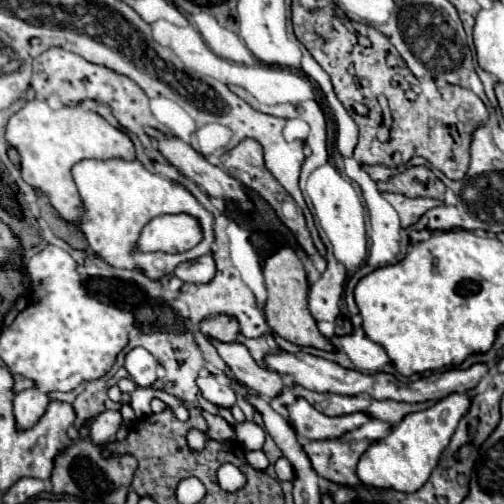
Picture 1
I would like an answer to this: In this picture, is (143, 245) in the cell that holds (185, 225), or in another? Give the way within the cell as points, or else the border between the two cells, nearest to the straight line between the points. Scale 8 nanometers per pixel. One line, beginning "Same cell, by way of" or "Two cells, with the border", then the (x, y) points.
Same cell, by way of (164, 232)

